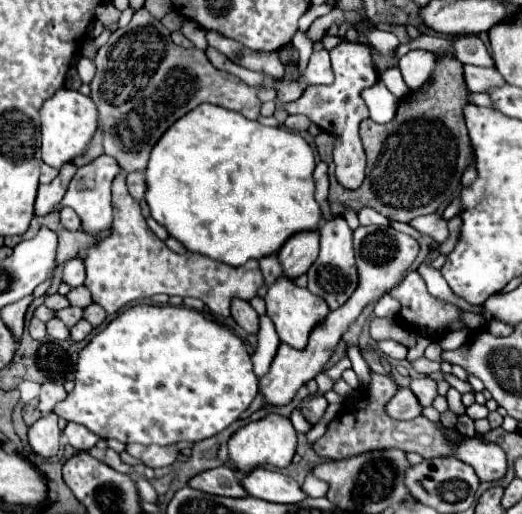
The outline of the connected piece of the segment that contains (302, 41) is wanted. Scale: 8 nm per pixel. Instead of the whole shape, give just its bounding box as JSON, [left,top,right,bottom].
[291,32,313,72]

